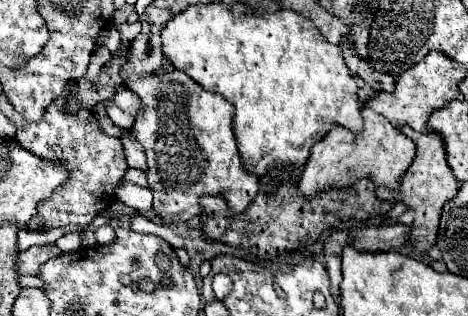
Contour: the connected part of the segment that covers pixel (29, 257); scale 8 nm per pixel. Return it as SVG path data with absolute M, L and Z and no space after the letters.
M32 246L16 256L16 270L18 274L32 274L36 276L36 268L48 262L52 256L60 256L62 252L56 246Z

